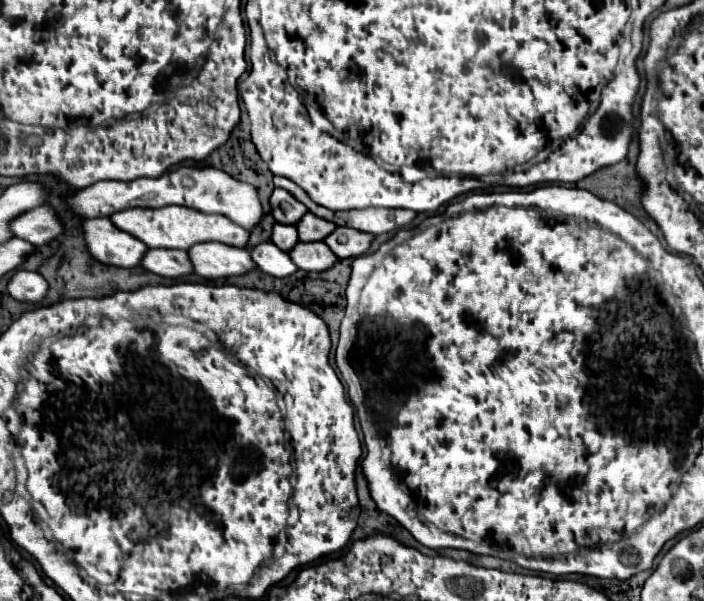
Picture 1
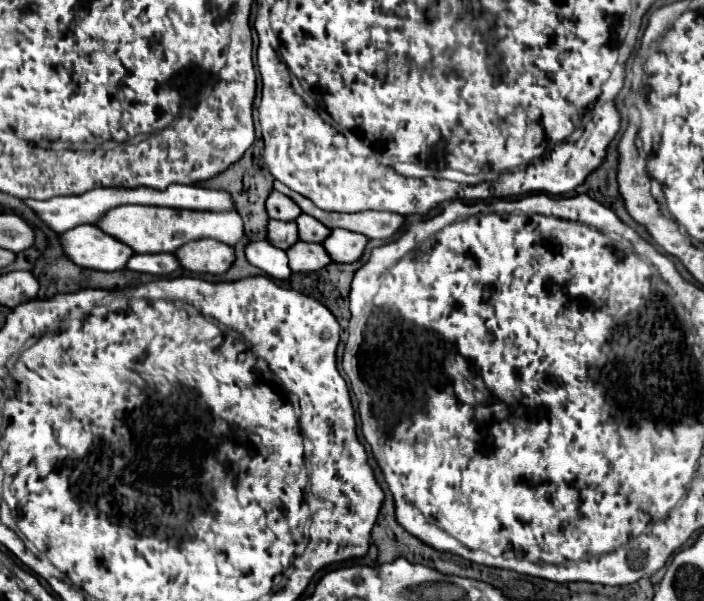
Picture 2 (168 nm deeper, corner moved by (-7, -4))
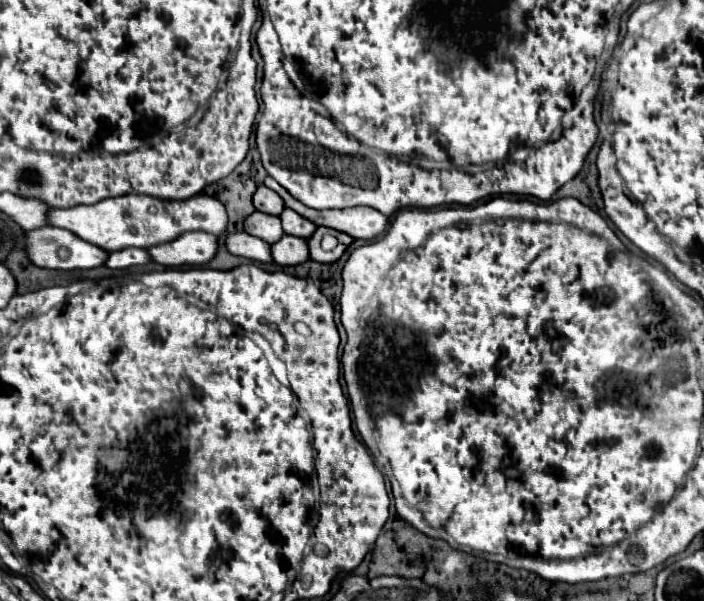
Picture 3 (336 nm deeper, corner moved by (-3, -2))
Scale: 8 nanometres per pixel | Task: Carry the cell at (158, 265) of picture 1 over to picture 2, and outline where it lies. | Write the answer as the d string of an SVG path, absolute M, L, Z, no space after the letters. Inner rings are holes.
M134 254L128 262L128 268L134 272L146 272L154 276L170 276L180 268L180 262L176 260L174 254L160 254L160 256Z

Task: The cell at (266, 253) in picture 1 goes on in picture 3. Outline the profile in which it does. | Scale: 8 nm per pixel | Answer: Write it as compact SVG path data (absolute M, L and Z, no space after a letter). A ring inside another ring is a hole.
M246 232L228 234L228 252L234 254L234 256L242 256L242 258L248 258L248 260L262 262L262 264L272 262L270 244L260 240L260 238L254 238Z

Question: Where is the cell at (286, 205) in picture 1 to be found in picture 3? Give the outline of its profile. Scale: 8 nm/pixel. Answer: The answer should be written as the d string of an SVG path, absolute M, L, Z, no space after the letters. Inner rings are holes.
M258 186L258 190L256 190L254 196L252 196L252 202L254 202L254 208L256 208L258 212L264 212L264 214L274 214L274 216L278 216L278 214L284 210L282 198L280 198L274 190L270 190L270 188L266 188L266 186Z

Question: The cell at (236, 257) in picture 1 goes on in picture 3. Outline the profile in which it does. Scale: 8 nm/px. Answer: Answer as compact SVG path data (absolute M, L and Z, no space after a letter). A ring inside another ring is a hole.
M204 232L182 234L176 242L166 242L164 246L152 246L150 258L162 266L202 266L210 262L216 254L216 236Z

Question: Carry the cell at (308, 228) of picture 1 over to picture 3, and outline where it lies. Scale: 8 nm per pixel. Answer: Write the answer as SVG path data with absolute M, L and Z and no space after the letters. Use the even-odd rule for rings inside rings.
M284 208L282 214L280 214L280 220L282 220L282 230L284 234L290 234L290 236L300 236L300 238L310 238L316 230L316 226L302 218L300 214L296 214L294 210L290 208Z

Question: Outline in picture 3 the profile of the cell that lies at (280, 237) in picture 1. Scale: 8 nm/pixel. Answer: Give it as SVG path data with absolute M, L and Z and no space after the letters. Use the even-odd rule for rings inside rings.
M252 212L244 220L244 232L252 234L268 244L274 244L284 236L282 226L280 226L280 218L270 216L270 214L262 214L262 212Z

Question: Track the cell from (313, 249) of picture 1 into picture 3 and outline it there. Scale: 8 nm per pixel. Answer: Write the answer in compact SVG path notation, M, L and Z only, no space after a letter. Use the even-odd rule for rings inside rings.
M284 234L276 244L270 246L272 258L280 266L296 266L308 260L308 244L304 238Z

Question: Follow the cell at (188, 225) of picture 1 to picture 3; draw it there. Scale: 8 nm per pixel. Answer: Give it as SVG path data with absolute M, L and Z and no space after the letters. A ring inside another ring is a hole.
M118 196L108 198L92 206L74 206L68 210L50 210L48 226L64 228L78 238L100 246L106 252L124 250L130 246L148 248L156 244L170 242L170 200L160 200L154 196Z

